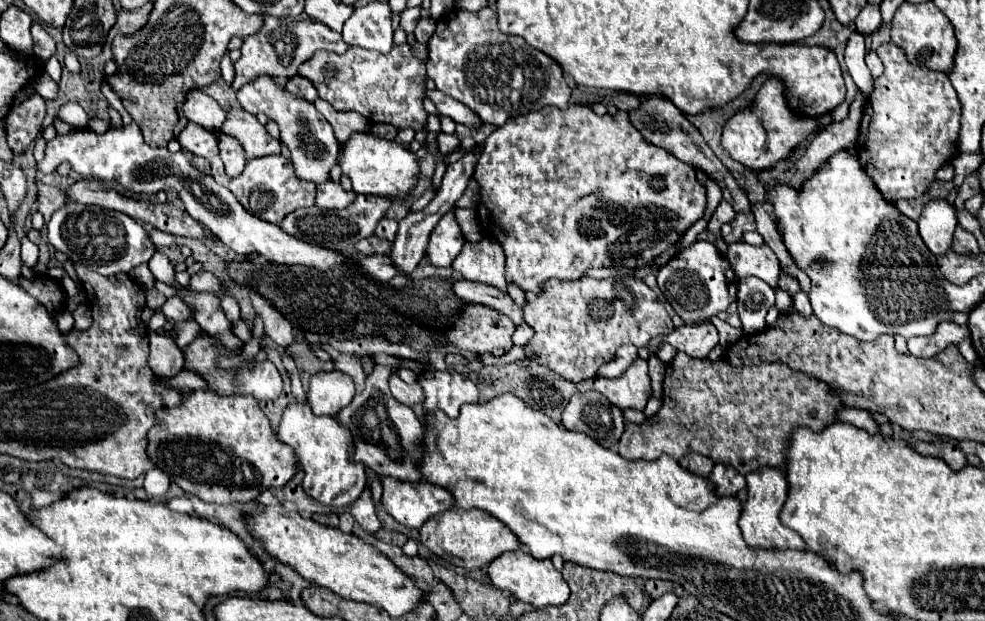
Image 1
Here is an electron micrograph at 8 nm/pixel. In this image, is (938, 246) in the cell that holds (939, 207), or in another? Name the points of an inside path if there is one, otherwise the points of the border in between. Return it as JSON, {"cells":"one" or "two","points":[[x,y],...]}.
{"cells":"one","points":[[933,247]]}

